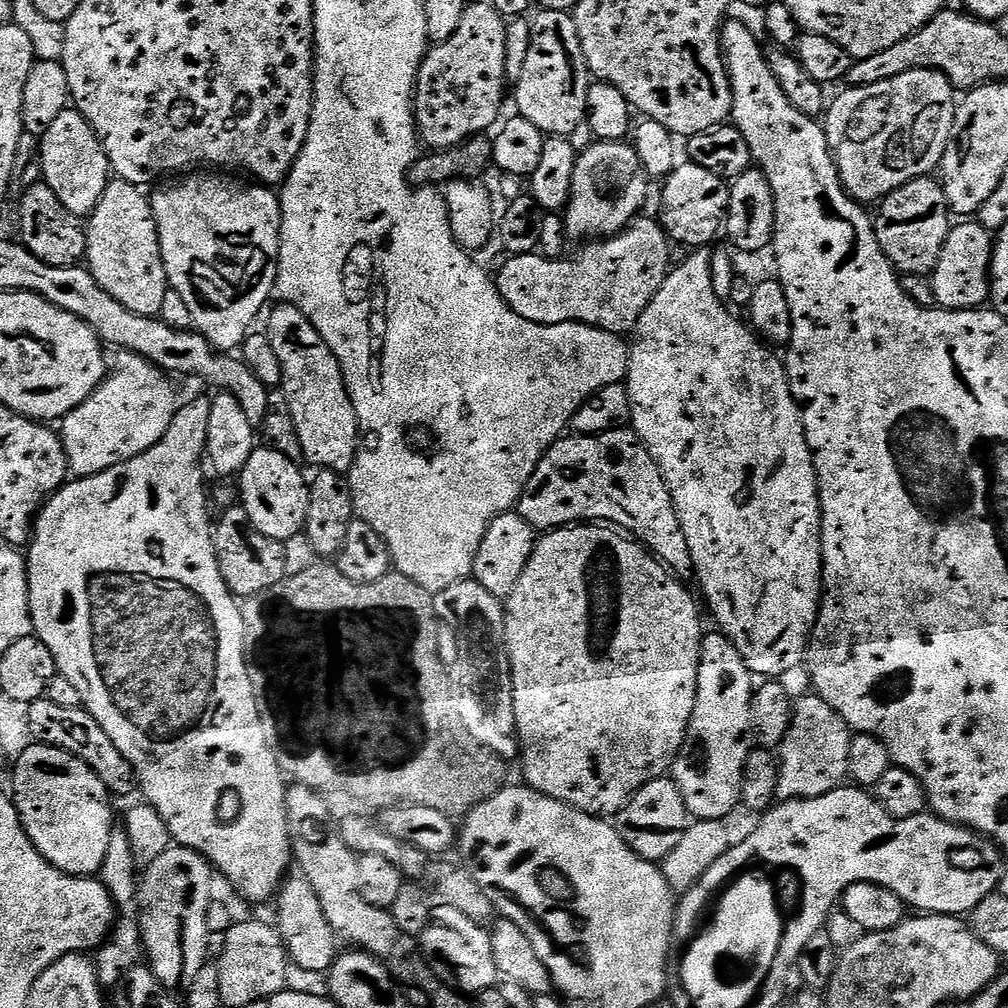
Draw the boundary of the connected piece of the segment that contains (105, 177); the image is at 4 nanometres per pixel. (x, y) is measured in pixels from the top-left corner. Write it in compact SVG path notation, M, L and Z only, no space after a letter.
M69 110L58 114L58 118L39 137L40 144L40 172L43 183L58 194L58 202L70 210L70 214L87 218L98 206L102 194L106 190L110 179L108 159L104 153L104 147L100 144L100 137L86 122L81 112Z

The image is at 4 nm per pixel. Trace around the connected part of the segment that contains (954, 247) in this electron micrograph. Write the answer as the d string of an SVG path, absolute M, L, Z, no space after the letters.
M968 218L956 223L949 227L946 242L938 254L938 262L930 273L937 305L951 312L982 308L989 303L988 275L994 239L993 233L987 232L975 219Z

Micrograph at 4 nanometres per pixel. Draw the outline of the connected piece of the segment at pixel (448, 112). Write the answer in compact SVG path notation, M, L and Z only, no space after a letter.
M490 2L469 3L462 14L458 30L446 42L432 44L424 56L422 66L416 75L416 95L414 111L416 114L416 135L425 149L439 150L453 148L462 142L487 133L487 128L495 129L504 108L504 91L509 91L510 77L506 74L506 30L508 25L502 14Z

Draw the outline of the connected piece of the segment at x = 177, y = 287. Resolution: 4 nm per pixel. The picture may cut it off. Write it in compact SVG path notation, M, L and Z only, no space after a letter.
M208 170L197 172L200 172L197 176L181 175L173 179L176 180L173 184L161 183L155 189L157 192L150 196L152 213L156 219L169 289L182 294L186 307L190 309L192 328L206 337L216 351L232 354L253 331L252 323L259 318L260 311L262 316L264 303L273 299L276 290L282 230L280 198L271 187L256 182L239 184L228 174L211 176Z

